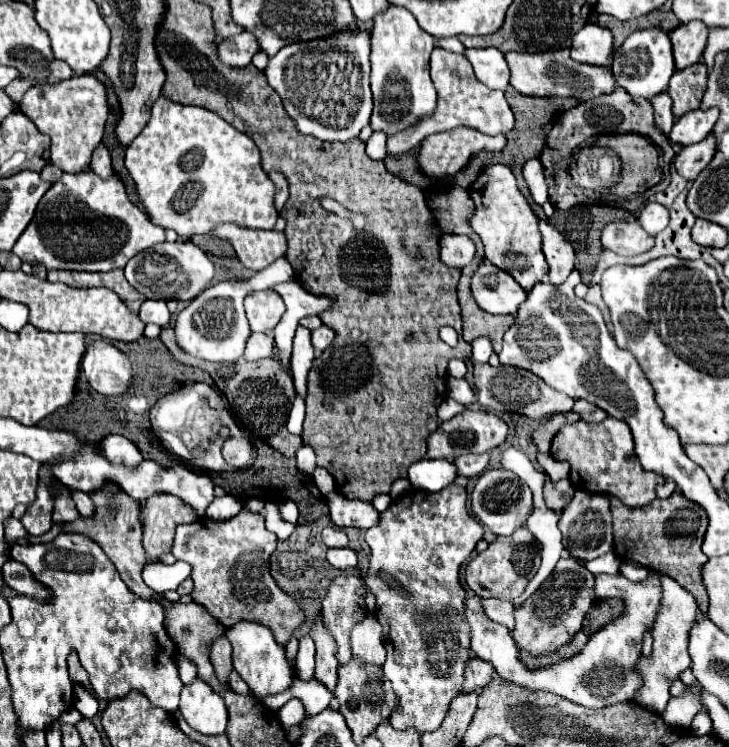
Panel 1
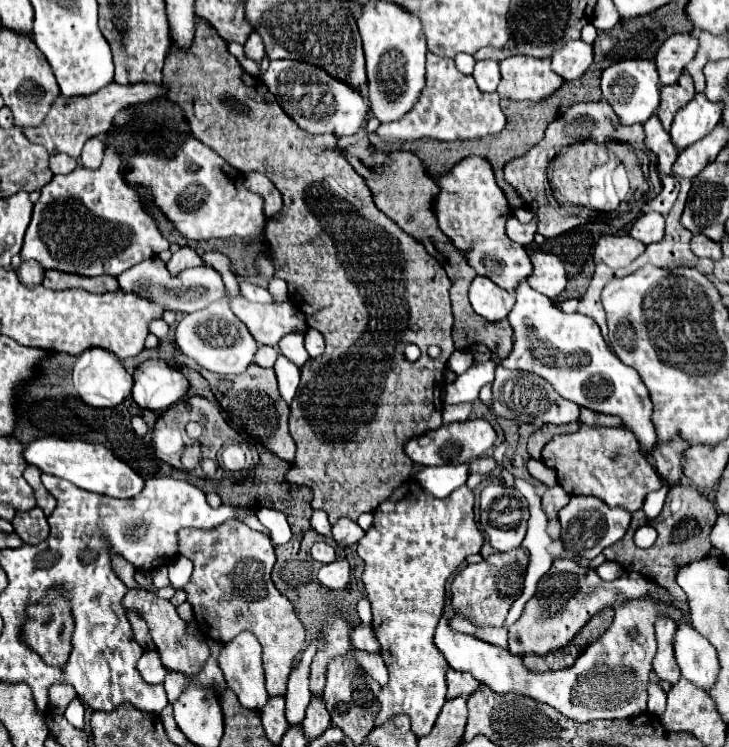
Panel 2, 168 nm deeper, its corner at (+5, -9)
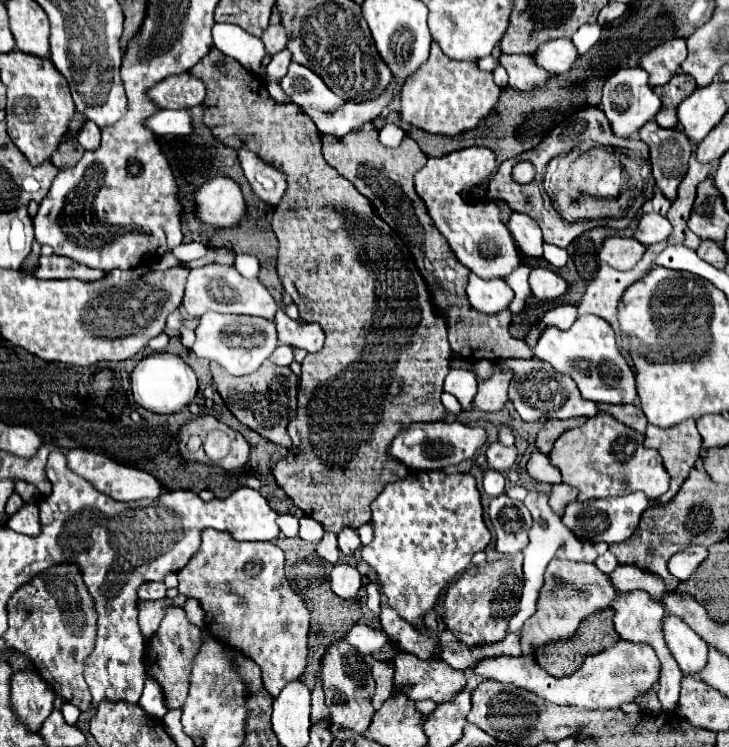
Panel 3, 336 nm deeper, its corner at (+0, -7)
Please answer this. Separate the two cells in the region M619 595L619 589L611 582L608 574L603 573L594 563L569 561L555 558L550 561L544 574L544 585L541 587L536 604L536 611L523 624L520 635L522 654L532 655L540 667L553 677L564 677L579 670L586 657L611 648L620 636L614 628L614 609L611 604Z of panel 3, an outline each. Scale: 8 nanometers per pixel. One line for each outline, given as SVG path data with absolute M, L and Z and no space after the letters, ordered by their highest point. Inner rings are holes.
M552 559L546 567L544 585L539 593L536 611L523 624L518 634L522 654L532 655L543 645L566 641L573 636L584 619L593 613L611 608L612 602L618 595L619 589L613 585L608 574L603 573L594 563Z
M613 608L593 613L593 615L580 623L573 636L566 641L556 641L539 647L534 651L534 659L536 659L540 667L543 667L553 677L559 678L570 675L570 673L579 670L586 657L611 648L619 641L620 636L616 634L613 619Z

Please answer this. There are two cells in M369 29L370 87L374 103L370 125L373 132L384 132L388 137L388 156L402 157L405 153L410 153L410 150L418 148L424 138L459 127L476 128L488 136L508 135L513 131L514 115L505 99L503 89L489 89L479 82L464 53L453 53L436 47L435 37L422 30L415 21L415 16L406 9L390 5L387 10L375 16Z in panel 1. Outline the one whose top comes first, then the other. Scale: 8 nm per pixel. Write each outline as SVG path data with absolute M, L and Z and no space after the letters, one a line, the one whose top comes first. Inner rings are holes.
M394 5L377 14L369 29L370 87L374 103L370 125L373 132L384 132L391 137L434 114L437 93L430 77L430 56L436 47L435 37L422 30L415 16Z
M435 47L430 56L430 77L437 93L434 114L419 121L410 129L388 137L386 144L388 156L402 157L405 153L410 153L410 150L418 148L424 138L459 127L476 128L488 136L508 135L513 131L514 115L505 99L503 89L489 89L479 82L464 53L453 53Z

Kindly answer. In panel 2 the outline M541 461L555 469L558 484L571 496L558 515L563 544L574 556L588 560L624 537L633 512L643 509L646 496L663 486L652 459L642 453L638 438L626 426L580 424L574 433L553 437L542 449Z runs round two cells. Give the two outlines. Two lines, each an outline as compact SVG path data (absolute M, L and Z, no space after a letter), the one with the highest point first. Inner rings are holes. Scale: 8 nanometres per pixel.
M580 424L578 431L569 434L557 435L553 437L552 440L545 445L544 449L542 449L541 461L545 463L547 467L551 469L555 469L557 473L557 481L560 486L562 486L563 490L566 490L566 493L570 496L594 496L600 499L602 502L609 505L609 507L623 507L627 509L627 511L635 512L639 509L643 509L644 502L646 500L646 496L650 492L657 491L661 489L663 486L662 479L660 479L660 474L656 472L656 466L653 464L652 459L646 454L642 453L640 450L640 443L638 442L638 438L635 437L634 433L627 429L626 426L623 427L592 427L590 425Z
M571 496L565 507L560 509L558 518L561 528L561 539L568 551L577 557L594 559L609 545L617 543L619 538L624 537L632 519L633 512L623 507L609 507L594 496Z

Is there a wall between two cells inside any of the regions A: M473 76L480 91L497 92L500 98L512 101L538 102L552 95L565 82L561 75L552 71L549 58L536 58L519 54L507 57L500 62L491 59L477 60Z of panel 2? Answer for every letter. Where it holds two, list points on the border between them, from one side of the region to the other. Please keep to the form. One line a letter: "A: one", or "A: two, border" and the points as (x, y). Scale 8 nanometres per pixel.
A: two, border (499, 62), (500, 80), (496, 88), (497, 91)

